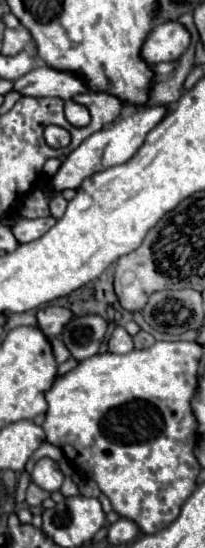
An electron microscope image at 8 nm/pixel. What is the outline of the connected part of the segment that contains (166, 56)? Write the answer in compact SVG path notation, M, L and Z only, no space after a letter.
M169 20L165 24L157 24L151 30L141 54L149 64L159 64L177 60L177 56L181 56L185 48L189 48L189 32L185 32L179 22Z

